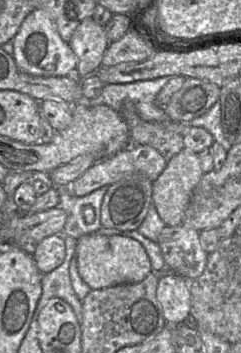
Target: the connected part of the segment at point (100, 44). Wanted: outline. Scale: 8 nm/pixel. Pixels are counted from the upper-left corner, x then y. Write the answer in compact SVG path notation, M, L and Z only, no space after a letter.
M89 17L79 23L68 44L77 58L76 73L85 78L102 65L109 42L104 26Z

